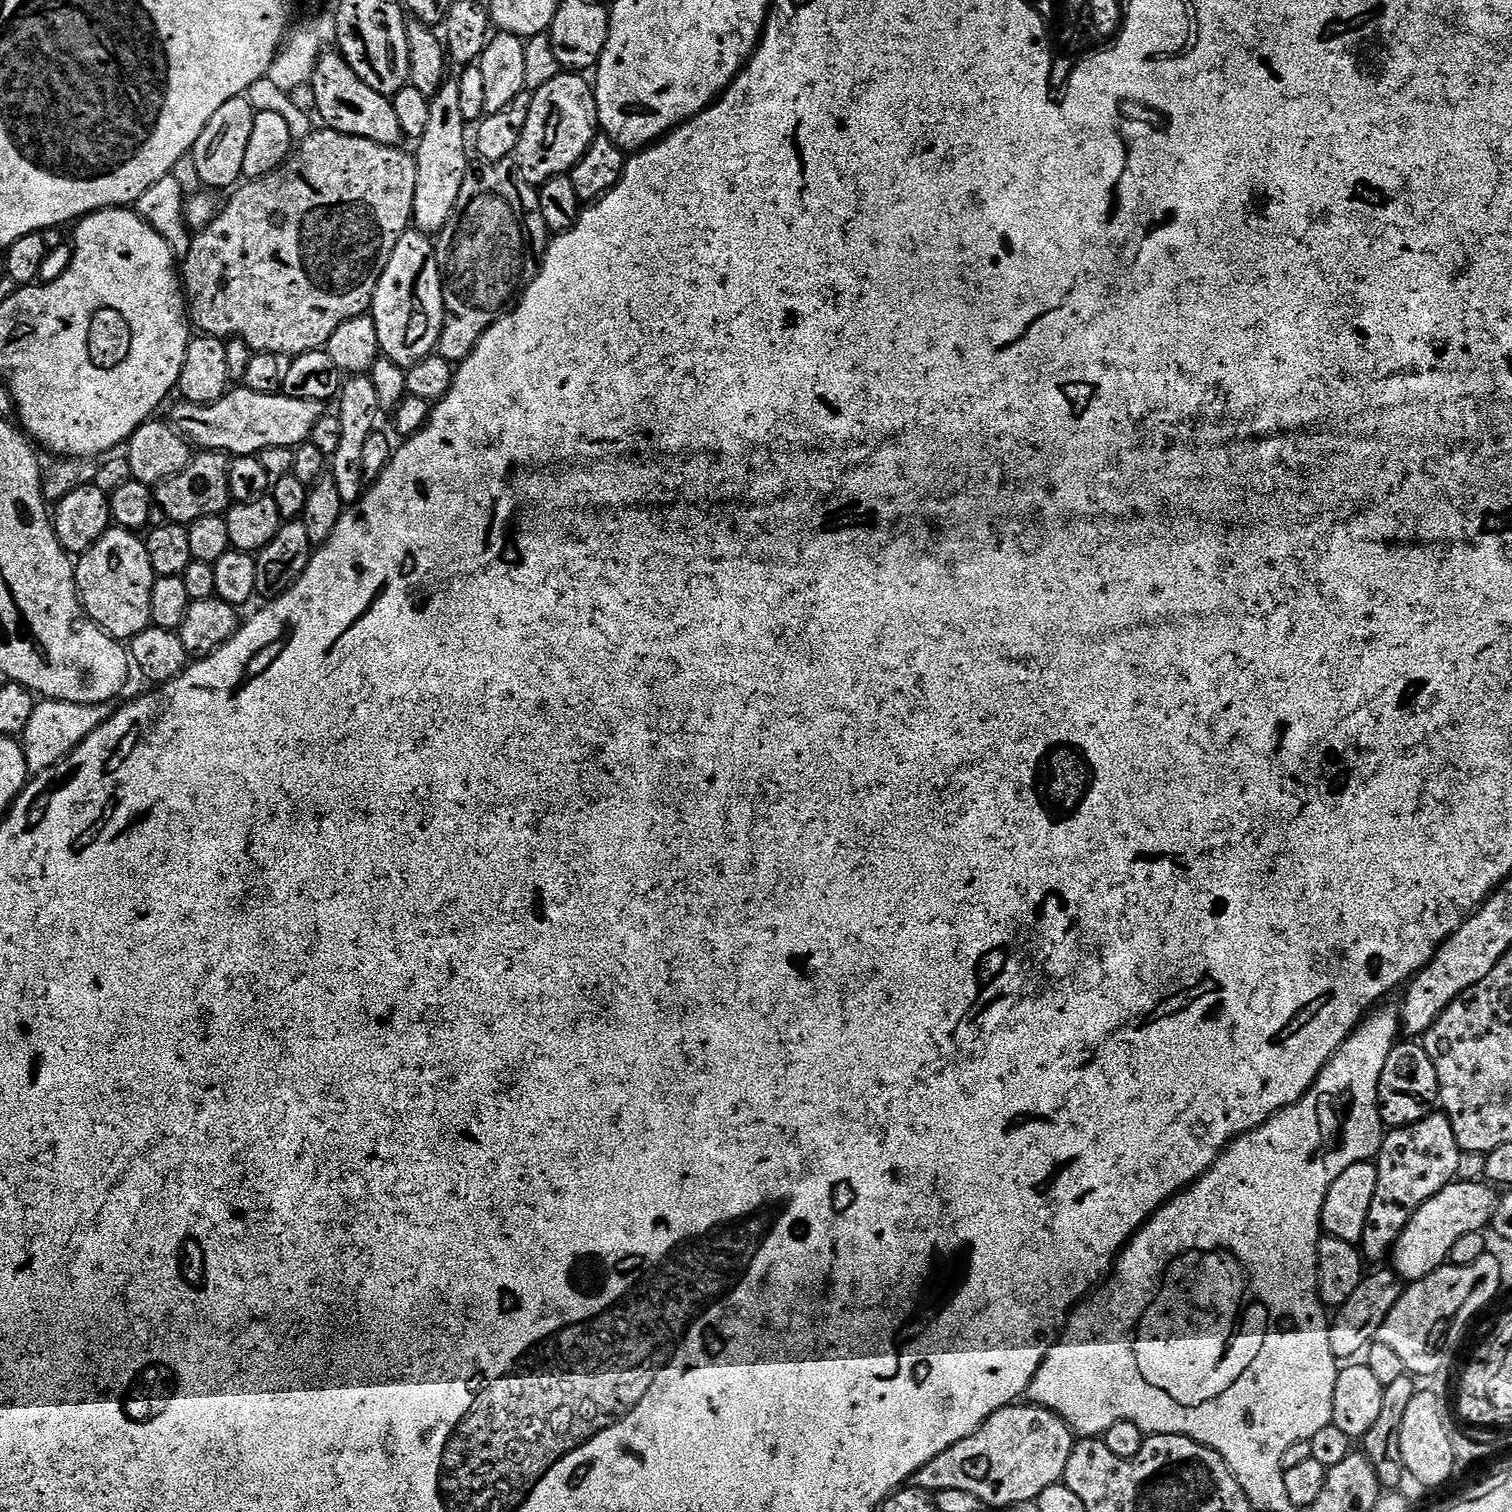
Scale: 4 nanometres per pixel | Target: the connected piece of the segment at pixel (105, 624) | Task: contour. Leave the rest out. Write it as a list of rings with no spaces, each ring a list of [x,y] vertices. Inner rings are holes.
[[[119,526],[109,527],[108,531],[90,546],[88,551],[83,553],[75,561],[76,589],[80,591],[80,602],[84,605],[84,611],[88,619],[104,629],[114,640],[121,642],[131,641],[142,630],[146,630],[152,624],[150,614],[150,594],[156,581],[156,571],[150,566],[150,554],[146,550],[144,540],[135,531]]]

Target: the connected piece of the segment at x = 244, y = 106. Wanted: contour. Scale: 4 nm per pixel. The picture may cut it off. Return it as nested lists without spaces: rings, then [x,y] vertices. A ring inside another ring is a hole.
[[[235,96],[230,98],[230,102],[218,106],[214,118],[206,122],[206,130],[202,130],[198,142],[192,147],[190,153],[195,169],[198,170],[200,183],[205,189],[228,188],[227,190],[232,190],[241,183],[246,146],[249,145],[250,134],[253,133],[256,116],[257,111],[252,108],[249,99],[244,96]]]

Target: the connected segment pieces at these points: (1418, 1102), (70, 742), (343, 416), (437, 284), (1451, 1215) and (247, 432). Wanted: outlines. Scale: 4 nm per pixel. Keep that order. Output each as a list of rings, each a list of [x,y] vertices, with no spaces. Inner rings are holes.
[[[1416,1042],[1396,1043],[1386,1054],[1386,1062],[1378,1078],[1380,1121],[1389,1129],[1416,1124],[1433,1111],[1439,1095],[1438,1070],[1434,1070],[1424,1047]]]
[[[41,699],[34,714],[30,714],[30,723],[22,737],[24,757],[28,763],[29,773],[45,772],[55,764],[61,764],[94,730],[98,730],[109,720],[118,708],[115,703],[75,704],[61,700]]]
[[[364,374],[353,375],[341,385],[338,393],[339,400],[336,415],[341,422],[341,436],[340,444],[330,458],[330,475],[338,488],[342,502],[346,506],[351,506],[356,504],[364,493],[366,481],[362,470],[363,449],[366,446],[367,438],[376,430],[378,414],[380,415],[382,409],[371,377]]]
[[[416,228],[402,234],[375,288],[370,309],[381,355],[406,370],[437,349],[447,323],[442,264],[431,240],[427,233]]]
[[[1453,1182],[1434,1198],[1430,1198],[1423,1206],[1416,1209],[1411,1220],[1405,1225],[1396,1243],[1390,1249],[1391,1267],[1404,1282],[1415,1282],[1429,1276],[1448,1260],[1451,1247],[1462,1234],[1484,1232],[1492,1219],[1492,1210],[1496,1206],[1497,1197],[1492,1196],[1493,1189],[1487,1183],[1460,1184]]]
[[[243,386],[233,387],[213,404],[179,403],[172,408],[172,427],[197,449],[223,452],[232,458],[256,456],[267,448],[295,450],[311,437],[315,424],[326,415],[321,401],[302,400],[275,392],[258,394]]]

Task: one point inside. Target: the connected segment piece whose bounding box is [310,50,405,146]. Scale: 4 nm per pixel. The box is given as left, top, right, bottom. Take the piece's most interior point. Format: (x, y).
(347, 105)

